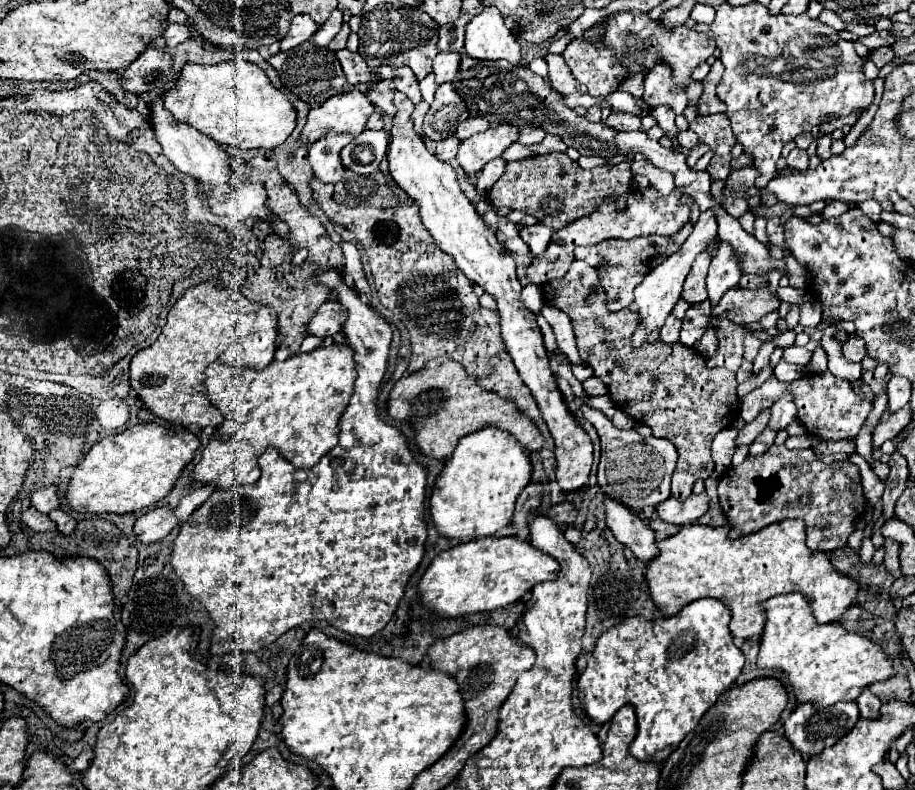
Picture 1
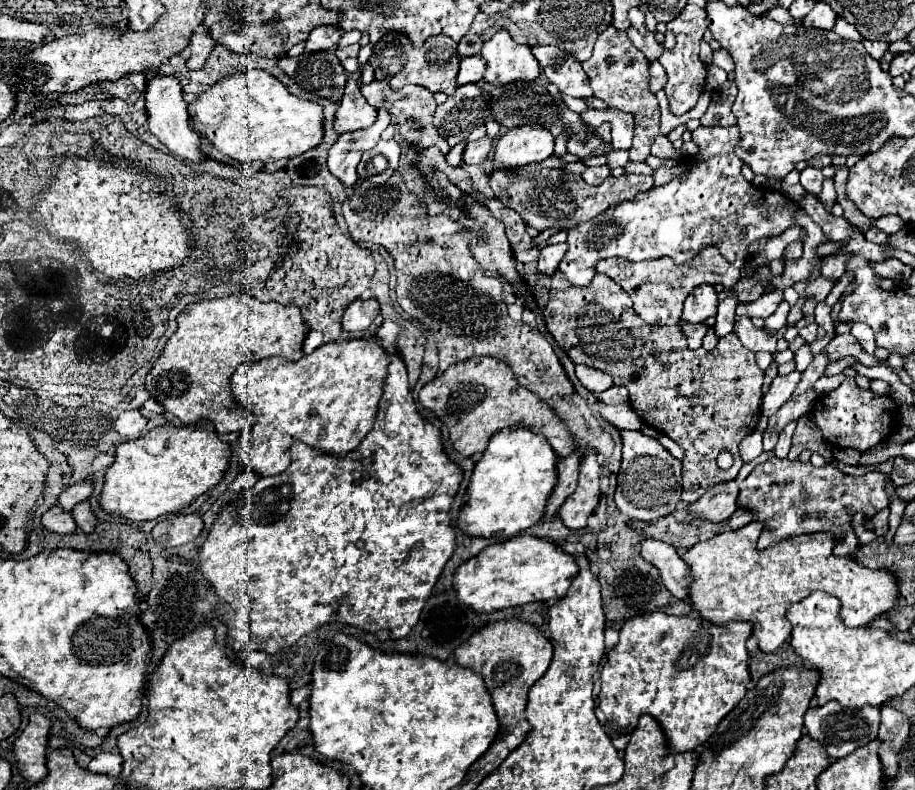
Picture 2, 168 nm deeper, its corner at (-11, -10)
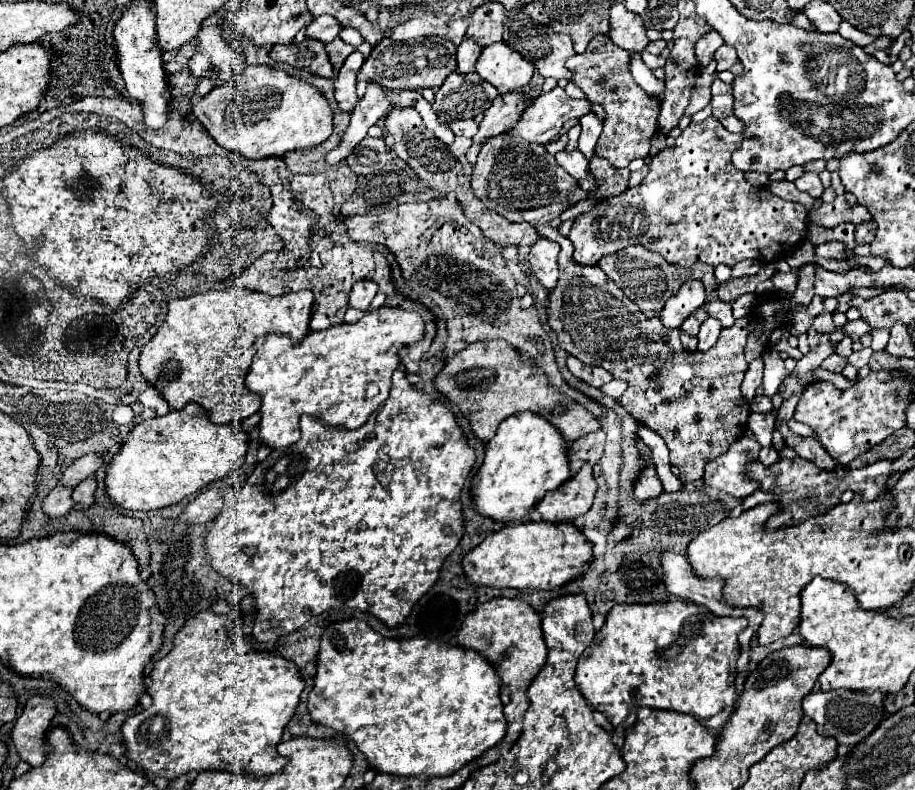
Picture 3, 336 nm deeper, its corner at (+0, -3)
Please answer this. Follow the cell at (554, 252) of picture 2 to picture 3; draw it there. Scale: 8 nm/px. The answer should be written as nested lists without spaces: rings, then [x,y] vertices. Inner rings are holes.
[[[540,239],[532,245],[532,249],[528,253],[528,263],[530,263],[534,275],[538,277],[538,281],[546,289],[552,289],[558,279],[558,263],[556,263],[558,251],[560,251],[558,243],[554,243],[550,239]]]

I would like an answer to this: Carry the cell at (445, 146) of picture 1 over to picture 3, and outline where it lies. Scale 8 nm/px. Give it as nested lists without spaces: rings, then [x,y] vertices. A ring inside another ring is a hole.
[[[508,93],[508,95],[498,95],[492,103],[492,107],[484,113],[482,123],[478,125],[478,133],[472,137],[472,147],[466,151],[466,159],[470,165],[476,163],[476,157],[482,149],[482,145],[496,135],[506,133],[514,121],[518,121],[522,109],[526,109],[524,97],[518,93]]]

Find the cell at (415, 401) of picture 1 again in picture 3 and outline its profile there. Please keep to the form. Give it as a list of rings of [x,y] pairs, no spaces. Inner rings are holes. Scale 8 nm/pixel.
[[[488,341],[488,343],[472,343],[468,345],[464,351],[460,351],[458,355],[446,359],[444,369],[434,377],[434,387],[456,407],[460,407],[460,413],[468,419],[472,433],[476,439],[480,441],[490,441],[490,437],[494,437],[498,423],[504,421],[510,415],[522,413],[522,411],[532,411],[538,413],[540,417],[544,417],[546,421],[550,421],[560,435],[564,437],[564,441],[574,441],[586,433],[592,433],[600,427],[598,419],[594,415],[590,415],[582,405],[578,405],[574,399],[568,399],[566,395],[554,391],[548,381],[546,375],[542,373],[542,369],[534,367],[528,361],[520,361],[524,357],[520,357],[518,353],[514,353],[514,349],[510,349],[504,341]]]

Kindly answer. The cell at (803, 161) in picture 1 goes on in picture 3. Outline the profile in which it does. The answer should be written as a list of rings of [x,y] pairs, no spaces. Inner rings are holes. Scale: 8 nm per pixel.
[[[804,173],[802,177],[798,177],[798,179],[794,181],[794,185],[796,185],[800,191],[810,193],[814,199],[818,199],[818,197],[822,195],[822,191],[824,191],[818,173]]]

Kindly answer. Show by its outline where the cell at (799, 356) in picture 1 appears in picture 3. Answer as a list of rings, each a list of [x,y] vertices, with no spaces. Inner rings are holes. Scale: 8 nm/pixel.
[[[832,353],[830,357],[826,357],[826,361],[820,365],[822,369],[826,369],[826,371],[834,371],[834,373],[840,373],[842,369],[844,369],[844,365],[848,363],[848,359],[846,357],[840,357],[838,353]]]

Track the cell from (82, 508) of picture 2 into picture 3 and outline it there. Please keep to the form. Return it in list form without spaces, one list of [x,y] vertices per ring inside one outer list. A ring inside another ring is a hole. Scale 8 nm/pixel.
[[[88,477],[82,483],[78,483],[78,487],[72,493],[72,499],[76,505],[88,509],[90,505],[94,505],[94,491],[96,491],[96,481],[94,477]]]

